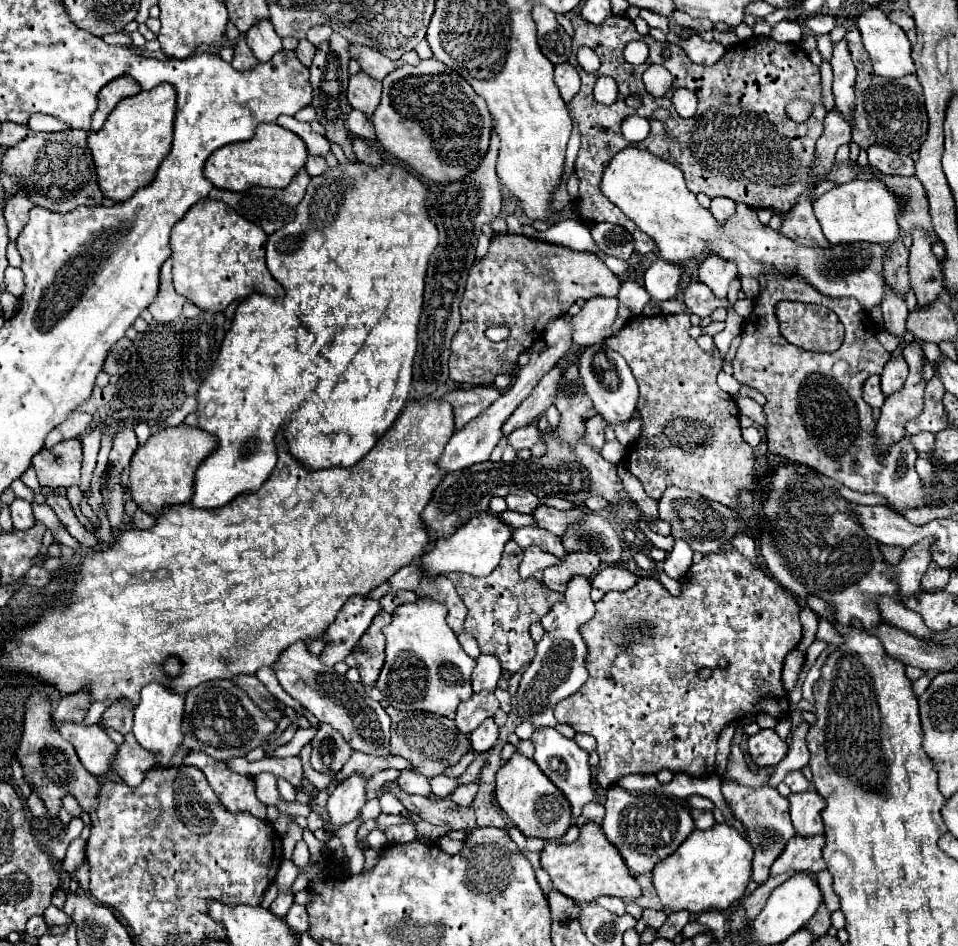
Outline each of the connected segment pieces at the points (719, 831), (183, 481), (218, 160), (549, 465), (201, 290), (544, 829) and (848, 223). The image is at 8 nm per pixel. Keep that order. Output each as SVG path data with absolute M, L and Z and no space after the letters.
M714 824L708 830L694 830L680 848L656 864L654 888L660 896L660 902L668 910L688 910L692 914L706 910L726 910L744 896L744 890L752 874L754 850L744 834L734 830L728 824Z
M180 424L162 428L142 444L130 462L132 500L146 514L158 514L176 504L188 504L194 494L194 474L198 466L218 448L218 438L202 428Z
M260 124L254 138L238 144L226 144L216 150L204 166L204 176L216 186L224 190L242 192L248 186L264 186L264 188L284 188L292 178L306 166L308 150L296 134L284 130L278 124Z
M548 428L542 442L546 446L546 454L540 458L528 458L528 460L514 458L512 462L488 460L448 474L440 482L432 500L422 512L422 520L428 526L430 540L448 538L464 522L468 522L468 518L476 516L478 512L488 512L488 504L494 496L504 498L508 492L518 488L532 490L532 494L536 494L538 498L564 498L578 506L582 506L582 500L586 500L588 496L604 496L612 506L616 498L622 498L622 508L614 506L616 514L626 524L638 528L640 512L636 504L628 498L626 490L622 488L616 468L610 462L606 462L598 450L592 450L592 446L586 444L586 434L580 436L580 442L576 442L576 446L568 446L568 442L560 442L560 434L556 434L556 430Z
M218 200L196 202L186 216L172 228L172 276L178 294L186 296L200 310L224 312L224 308L252 292L262 292L270 298L284 298L284 288L272 278L264 262L266 232L244 220L232 208Z
M514 754L496 774L496 802L524 836L560 838L572 826L572 810L560 788L556 788L534 760Z
M860 176L848 184L834 186L826 194L822 194L814 204L816 204L814 206L816 218L830 244L862 242L862 240L890 244L890 242L896 242L900 234L898 218L902 216L906 202L900 200L900 196L894 194L880 178Z

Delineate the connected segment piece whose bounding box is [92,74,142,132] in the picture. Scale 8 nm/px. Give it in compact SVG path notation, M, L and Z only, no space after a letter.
M126 74L126 76L120 76L120 78L114 78L112 82L108 82L108 84L100 90L100 94L98 94L98 110L96 110L94 116L92 116L92 130L96 132L96 130L102 128L104 120L108 118L108 114L114 110L114 106L116 106L120 100L124 100L124 98L128 98L128 96L134 96L134 94L138 94L140 90L142 90L140 84L138 84L134 78L130 78L128 74Z

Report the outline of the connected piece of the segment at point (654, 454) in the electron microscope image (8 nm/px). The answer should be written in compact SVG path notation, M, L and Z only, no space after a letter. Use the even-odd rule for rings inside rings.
M658 314L658 316L638 316L630 318L624 328L606 340L610 348L620 352L634 372L640 388L638 414L642 420L642 430L638 440L628 448L624 458L626 468L642 482L646 494L656 502L662 498L668 486L678 486L702 494L708 500L716 500L730 508L740 508L740 492L756 490L756 468L754 468L754 448L742 438L738 424L738 406L734 398L720 390L716 384L716 374L722 368L722 358L718 352L706 354L696 340L688 334L690 318L688 314ZM690 420L698 420L708 426L708 432L690 432Z

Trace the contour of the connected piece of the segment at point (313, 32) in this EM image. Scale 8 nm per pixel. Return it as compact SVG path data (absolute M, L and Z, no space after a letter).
M312 26L312 28L308 30L308 36L306 36L306 38L308 38L314 46L318 46L320 42L328 40L330 34L332 34L332 28L330 28L330 26Z

